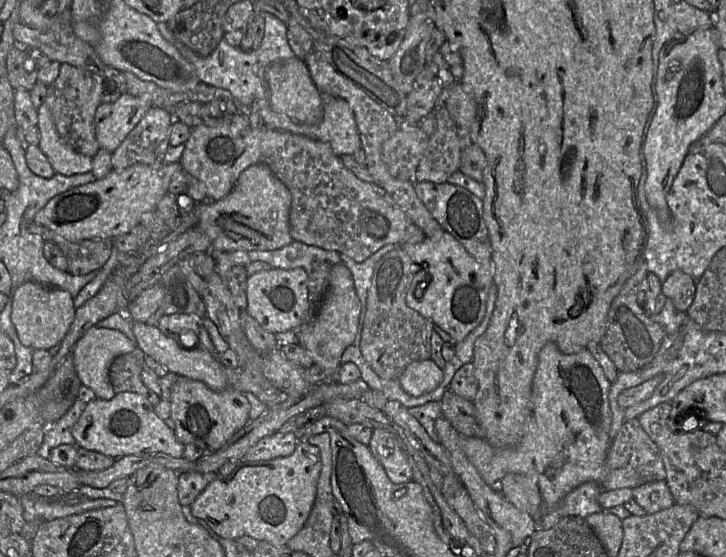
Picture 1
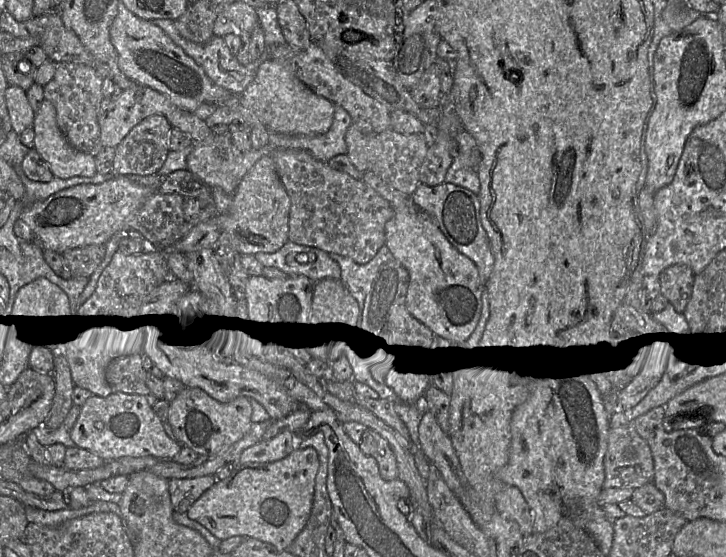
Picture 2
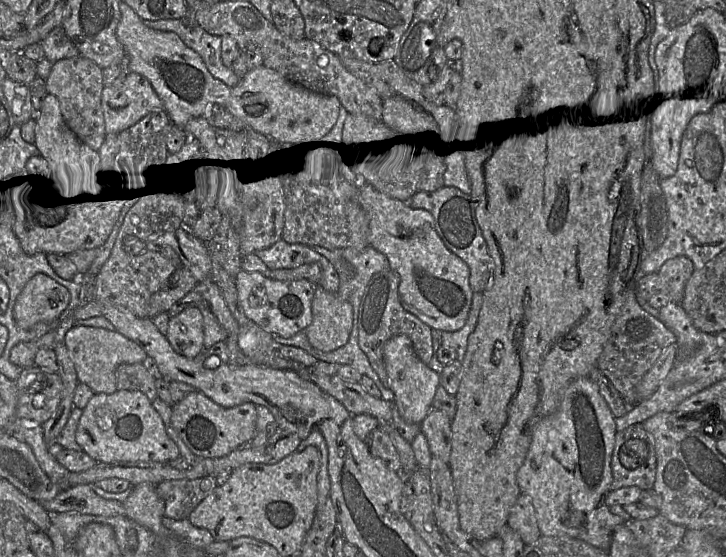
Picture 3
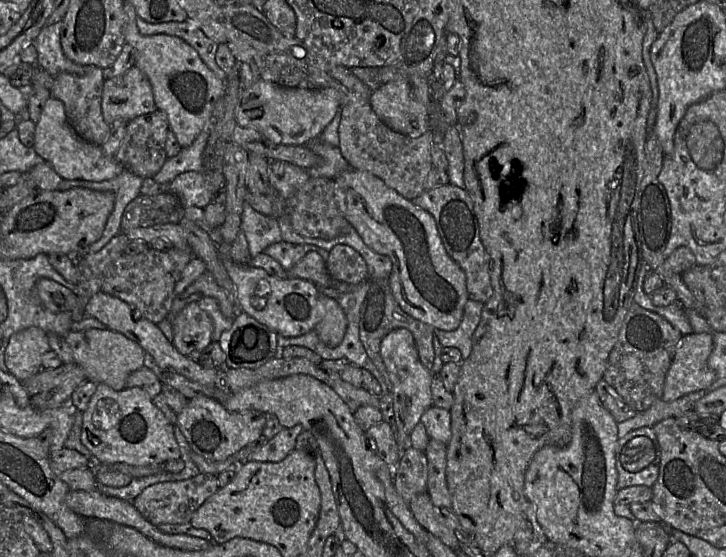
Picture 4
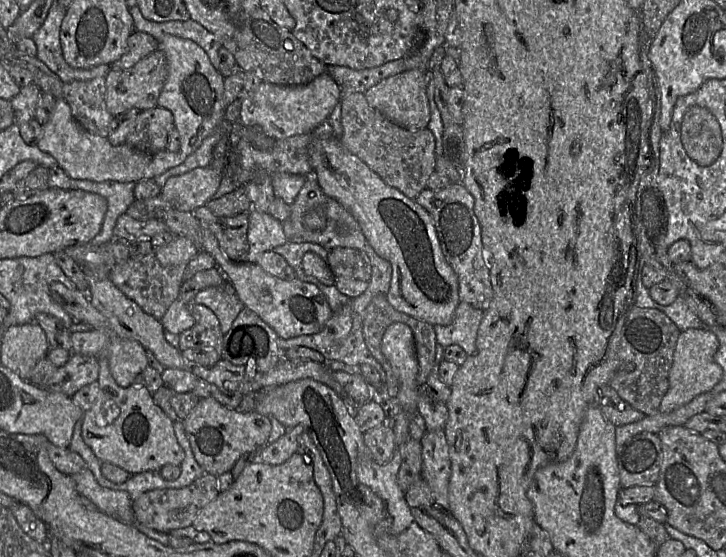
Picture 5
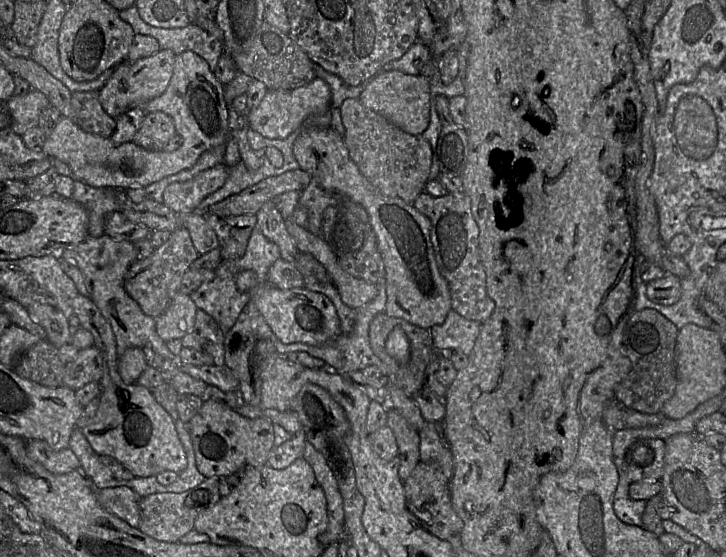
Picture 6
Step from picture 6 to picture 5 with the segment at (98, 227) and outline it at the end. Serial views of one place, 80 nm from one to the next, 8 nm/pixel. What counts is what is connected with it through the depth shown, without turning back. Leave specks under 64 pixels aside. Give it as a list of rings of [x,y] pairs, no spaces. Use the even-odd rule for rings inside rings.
[[[71,179],[69,190],[81,190],[103,196],[107,200],[107,211],[98,235],[89,243],[93,246],[104,244],[114,239],[113,230],[117,219],[124,214],[135,200],[134,182],[93,182]]]

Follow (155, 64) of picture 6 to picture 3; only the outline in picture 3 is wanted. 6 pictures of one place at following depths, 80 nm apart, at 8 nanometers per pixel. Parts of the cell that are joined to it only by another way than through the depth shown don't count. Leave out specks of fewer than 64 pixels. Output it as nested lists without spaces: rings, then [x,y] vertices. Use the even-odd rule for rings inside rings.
[[[131,71],[123,78],[117,78],[111,85],[104,86],[101,106],[107,134],[119,134],[137,123],[147,114],[164,110],[162,100],[148,79]]]

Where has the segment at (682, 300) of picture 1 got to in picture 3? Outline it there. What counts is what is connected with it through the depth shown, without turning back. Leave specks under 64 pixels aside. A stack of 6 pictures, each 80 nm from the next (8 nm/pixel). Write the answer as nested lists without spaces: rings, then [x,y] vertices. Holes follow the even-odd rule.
[[[686,256],[668,259],[659,269],[660,291],[667,294],[671,302],[681,304],[685,285],[694,271],[692,261]]]

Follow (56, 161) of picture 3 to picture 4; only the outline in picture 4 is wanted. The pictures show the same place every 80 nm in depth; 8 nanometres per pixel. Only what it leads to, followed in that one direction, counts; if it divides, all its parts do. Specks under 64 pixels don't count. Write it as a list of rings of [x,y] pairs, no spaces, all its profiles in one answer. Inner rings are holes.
[[[55,97],[48,99],[36,123],[33,148],[66,180],[101,182],[113,179],[125,170],[114,156],[105,155],[101,146],[85,141],[73,130],[67,121],[63,102]]]

